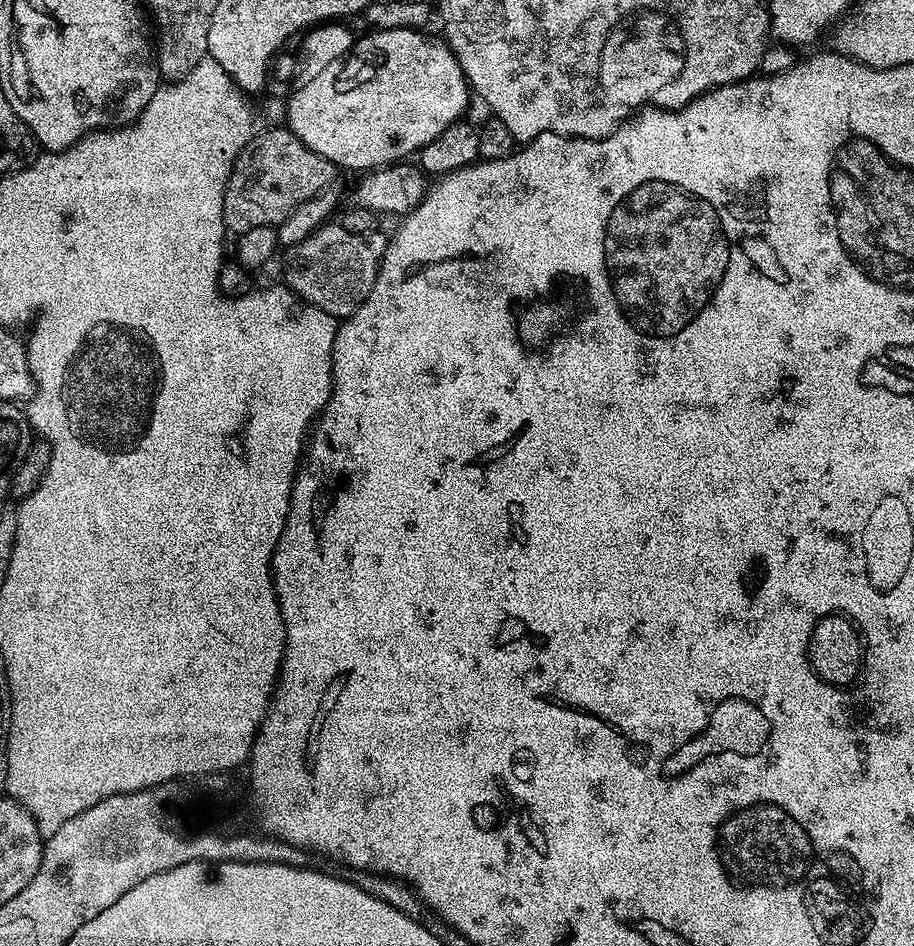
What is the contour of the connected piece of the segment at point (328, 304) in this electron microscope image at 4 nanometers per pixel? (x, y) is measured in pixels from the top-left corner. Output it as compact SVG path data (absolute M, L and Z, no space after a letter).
M325 222L285 251L283 283L296 297L318 306L318 310L326 310L326 314L337 318L352 316L374 286L389 239L384 230L350 234L339 222Z

